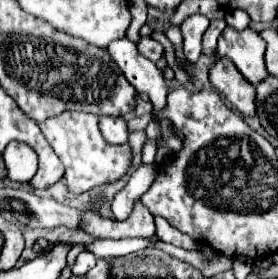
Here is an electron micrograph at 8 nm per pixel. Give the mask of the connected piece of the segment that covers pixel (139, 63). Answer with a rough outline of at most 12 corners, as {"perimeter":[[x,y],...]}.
{"perimeter":[[127,38],[107,50],[135,90],[155,110],[165,108],[167,86],[161,70],[141,56]]}

